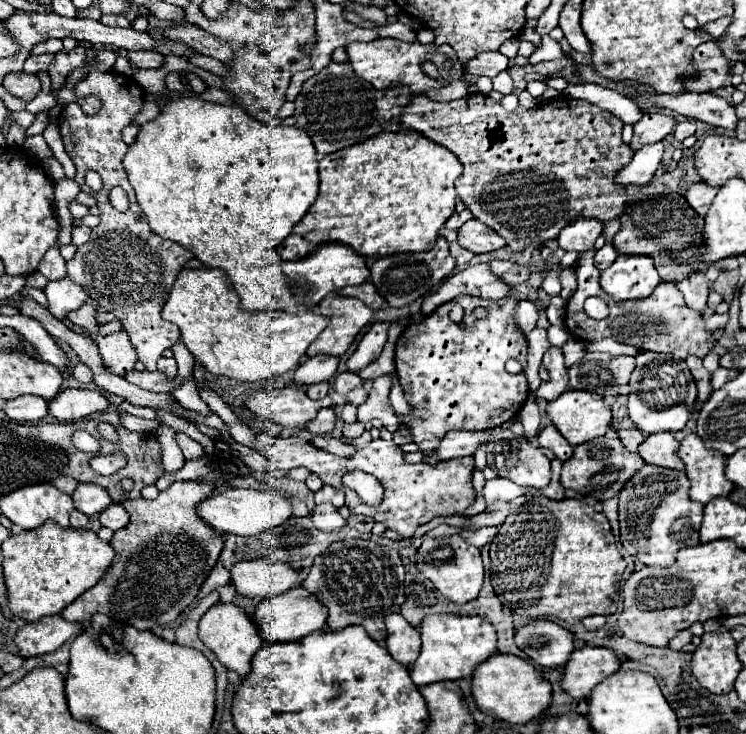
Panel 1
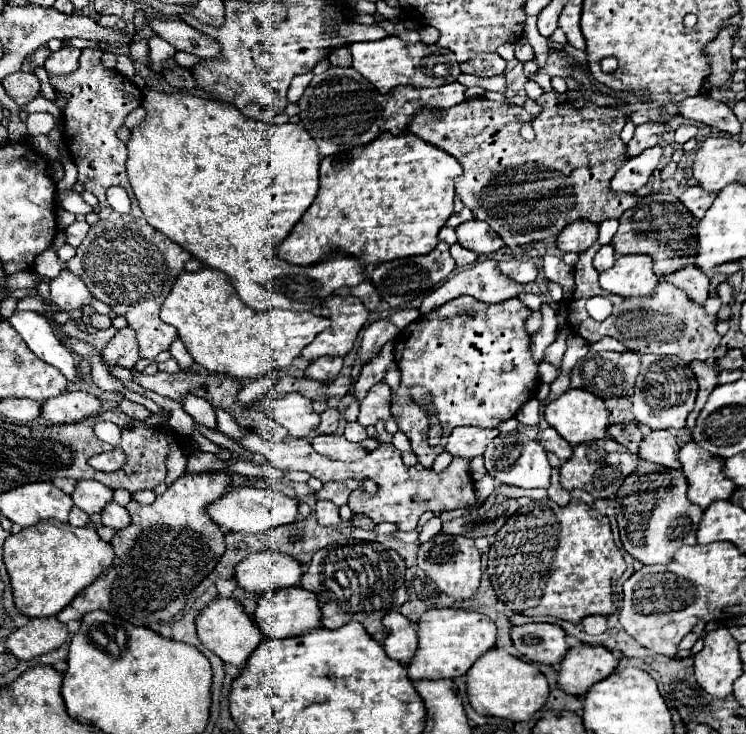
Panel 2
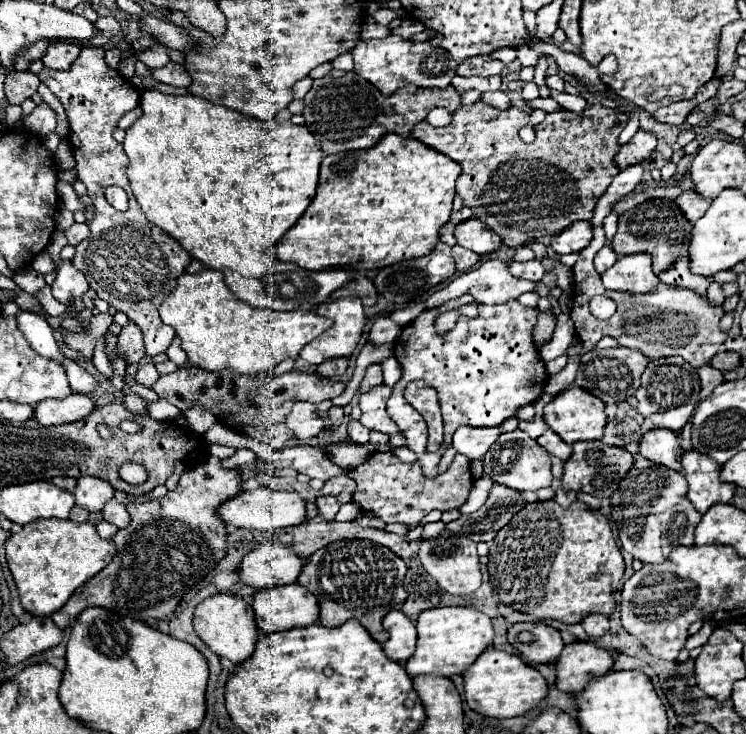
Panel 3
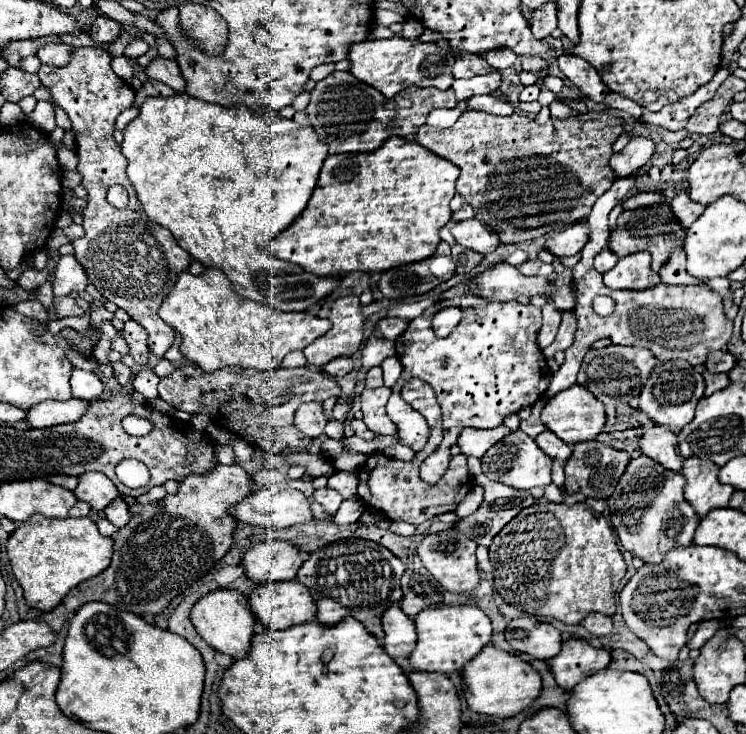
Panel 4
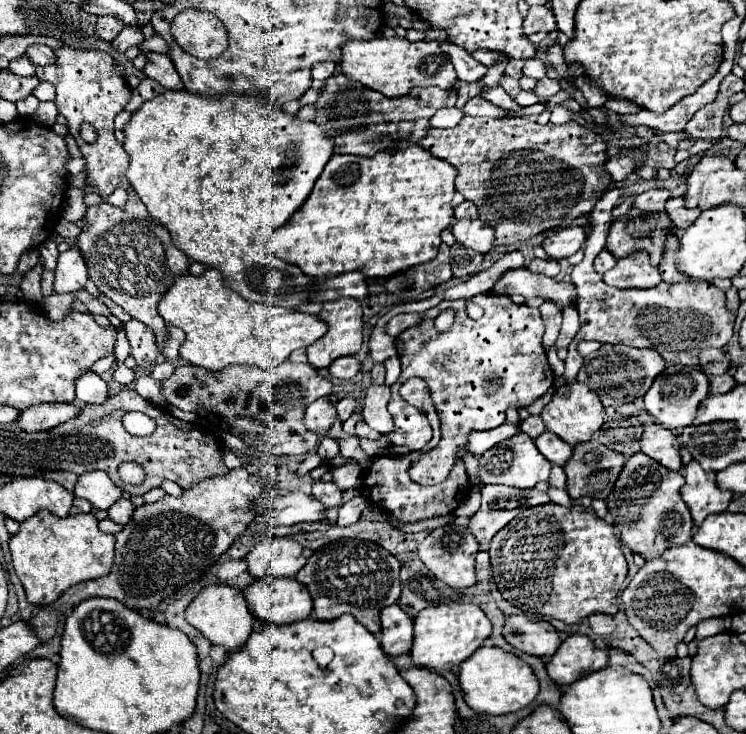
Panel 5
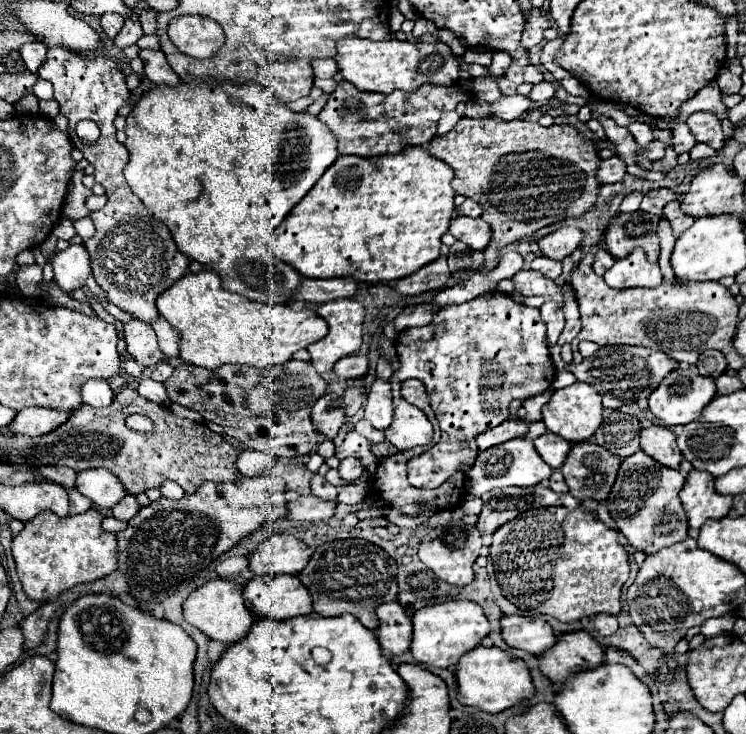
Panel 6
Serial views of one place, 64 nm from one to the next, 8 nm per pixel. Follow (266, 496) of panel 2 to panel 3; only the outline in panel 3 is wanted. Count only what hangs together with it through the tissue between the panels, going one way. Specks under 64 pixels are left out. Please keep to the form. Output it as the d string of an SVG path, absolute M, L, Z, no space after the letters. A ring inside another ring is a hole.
M262 486L256 490L244 490L240 496L224 502L218 508L218 514L228 526L238 526L246 530L278 530L306 522L306 502L298 492L272 490L268 486Z

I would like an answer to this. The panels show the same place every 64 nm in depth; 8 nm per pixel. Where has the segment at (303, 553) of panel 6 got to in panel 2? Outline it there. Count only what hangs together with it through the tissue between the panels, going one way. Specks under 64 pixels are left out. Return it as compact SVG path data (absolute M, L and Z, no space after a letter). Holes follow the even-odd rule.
M262 550L258 554L250 554L236 566L234 574L238 586L254 594L294 586L298 584L300 576L300 562L294 562L288 554L278 554L276 550Z

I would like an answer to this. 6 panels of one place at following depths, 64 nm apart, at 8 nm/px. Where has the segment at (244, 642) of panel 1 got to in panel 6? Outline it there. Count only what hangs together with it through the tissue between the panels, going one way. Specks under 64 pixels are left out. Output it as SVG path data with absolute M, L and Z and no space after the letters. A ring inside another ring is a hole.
M210 580L204 586L196 588L182 604L184 608L184 618L188 624L196 626L200 632L204 632L212 640L220 640L224 644L234 644L240 638L244 638L252 626L252 614L244 606L242 598L242 586L232 580Z

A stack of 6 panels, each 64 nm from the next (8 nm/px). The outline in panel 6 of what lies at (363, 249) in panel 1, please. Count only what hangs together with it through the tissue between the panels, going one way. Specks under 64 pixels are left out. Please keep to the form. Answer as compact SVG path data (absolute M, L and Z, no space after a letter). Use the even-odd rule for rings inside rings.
M406 146L394 156L340 156L314 184L314 190L290 210L286 222L274 230L268 250L306 278L354 278L366 284L406 278L440 256L440 238L454 212L452 178L450 166L422 146Z

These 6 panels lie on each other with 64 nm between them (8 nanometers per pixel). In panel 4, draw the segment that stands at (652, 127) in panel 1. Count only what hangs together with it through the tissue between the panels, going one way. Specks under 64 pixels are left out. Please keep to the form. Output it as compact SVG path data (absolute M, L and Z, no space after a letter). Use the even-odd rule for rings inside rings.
M638 136L632 138L622 152L610 158L610 168L618 178L626 178L626 174L634 174L638 168L642 168L652 154L654 154L654 142Z

